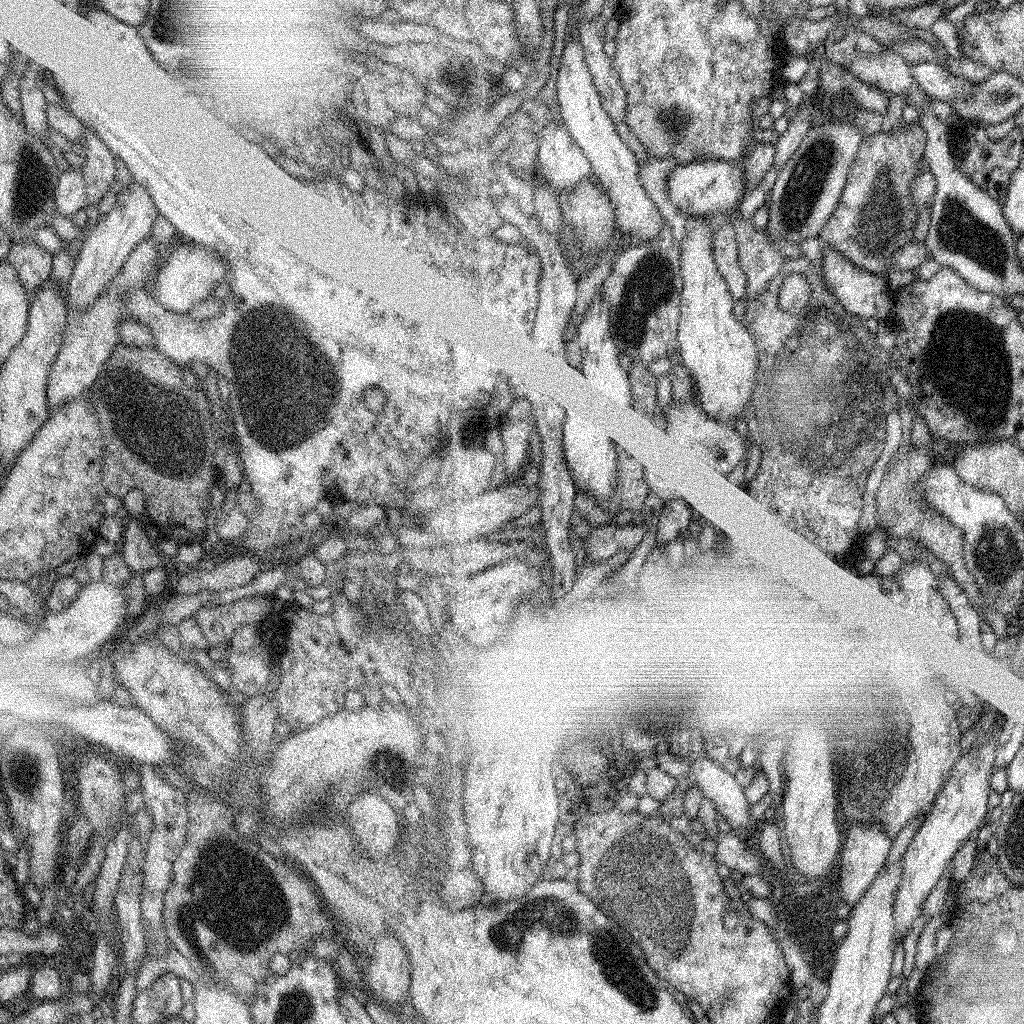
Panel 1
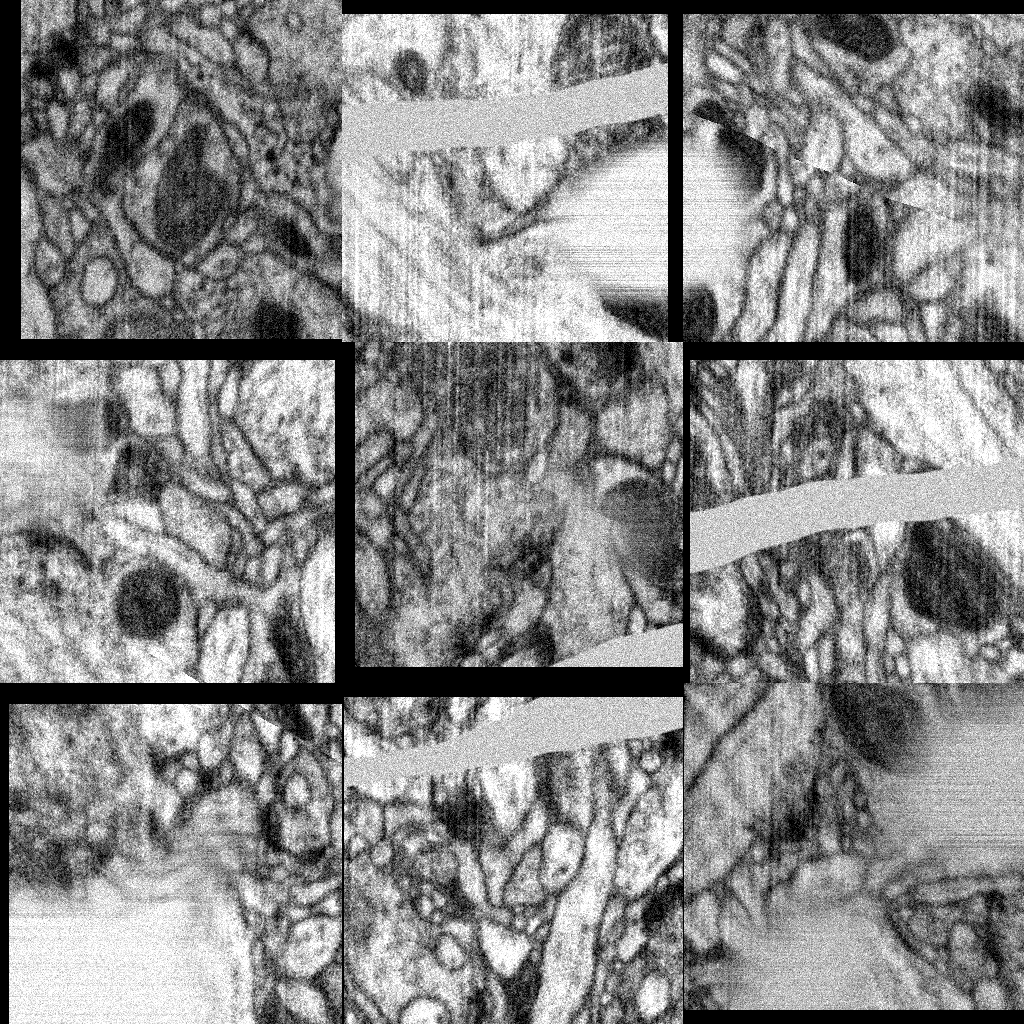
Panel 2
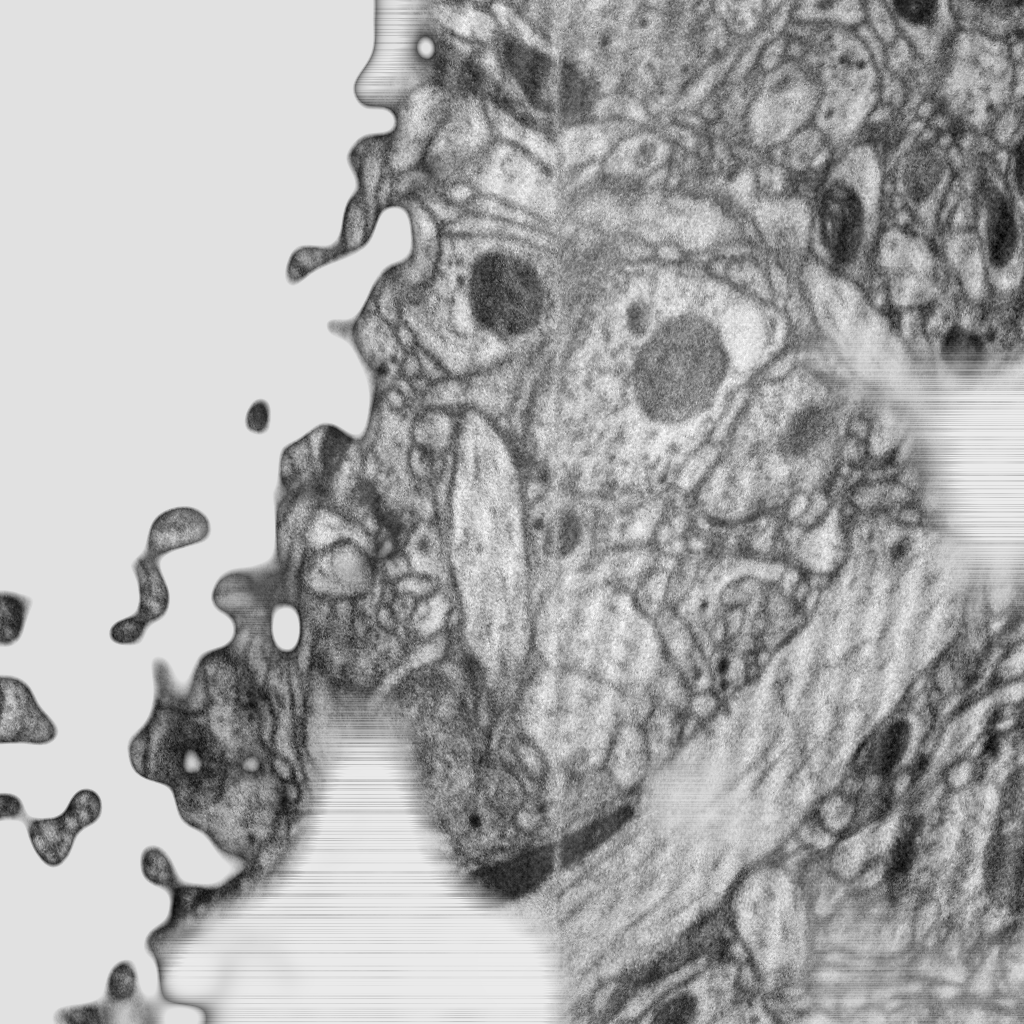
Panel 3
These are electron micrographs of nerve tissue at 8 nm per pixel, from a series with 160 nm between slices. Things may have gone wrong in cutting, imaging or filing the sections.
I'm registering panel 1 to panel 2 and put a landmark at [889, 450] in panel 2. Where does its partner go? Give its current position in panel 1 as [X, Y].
[177, 807]

